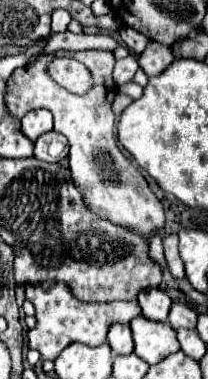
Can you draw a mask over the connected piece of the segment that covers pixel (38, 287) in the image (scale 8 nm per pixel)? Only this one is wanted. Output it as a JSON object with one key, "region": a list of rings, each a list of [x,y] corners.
{"region":[[[40,282],[26,284],[26,298],[36,308],[36,328],[28,332],[28,348],[38,350],[42,360],[56,360],[56,356],[72,342],[80,342],[86,346],[100,346],[106,342],[108,326],[112,324],[130,324],[132,318],[140,314],[138,302],[80,302],[66,282]]]}

